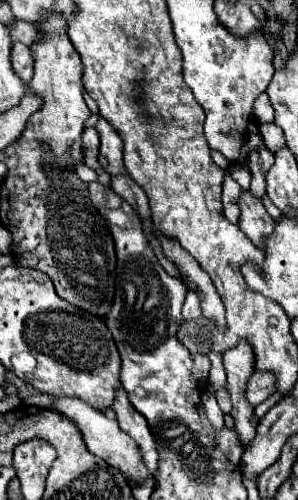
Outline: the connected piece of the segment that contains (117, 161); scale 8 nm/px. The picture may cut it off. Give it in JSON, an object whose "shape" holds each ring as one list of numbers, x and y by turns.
{"shape":[[99,117,95,129,101,139,99,161,107,173,117,173,117,169,123,169,123,139,119,133,115,133,115,127,103,117]]}

